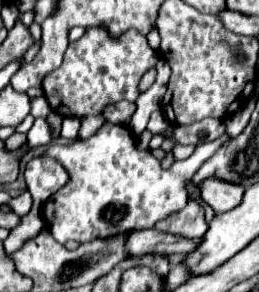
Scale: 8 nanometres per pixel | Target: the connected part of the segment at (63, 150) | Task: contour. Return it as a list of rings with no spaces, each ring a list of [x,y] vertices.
[[[105,123],[93,137],[77,139],[67,145],[53,143],[45,155],[55,157],[67,171],[69,183],[59,189],[43,207],[45,223],[57,243],[79,241],[89,243],[97,237],[109,237],[135,229],[149,229],[169,213],[179,211],[187,205],[187,181],[215,149],[227,143],[227,135],[198,145],[193,154],[182,161],[176,161],[169,171],[161,169],[159,159],[149,151],[135,147],[133,133],[123,125]]]

